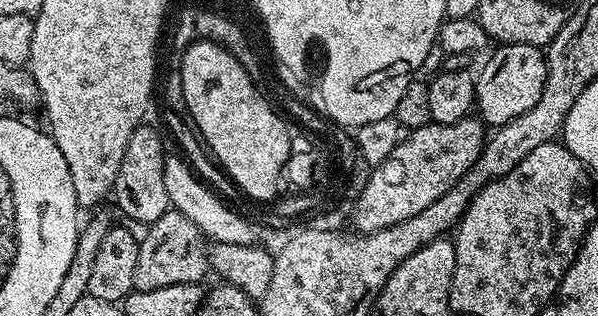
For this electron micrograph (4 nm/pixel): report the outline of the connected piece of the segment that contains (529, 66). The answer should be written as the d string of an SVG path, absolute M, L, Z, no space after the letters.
M509 42L495 49L499 50L490 51L491 59L484 64L483 71L478 71L475 83L478 117L491 128L509 124L509 120L521 116L521 112L529 112L529 108L541 100L547 79L547 55L540 47Z

